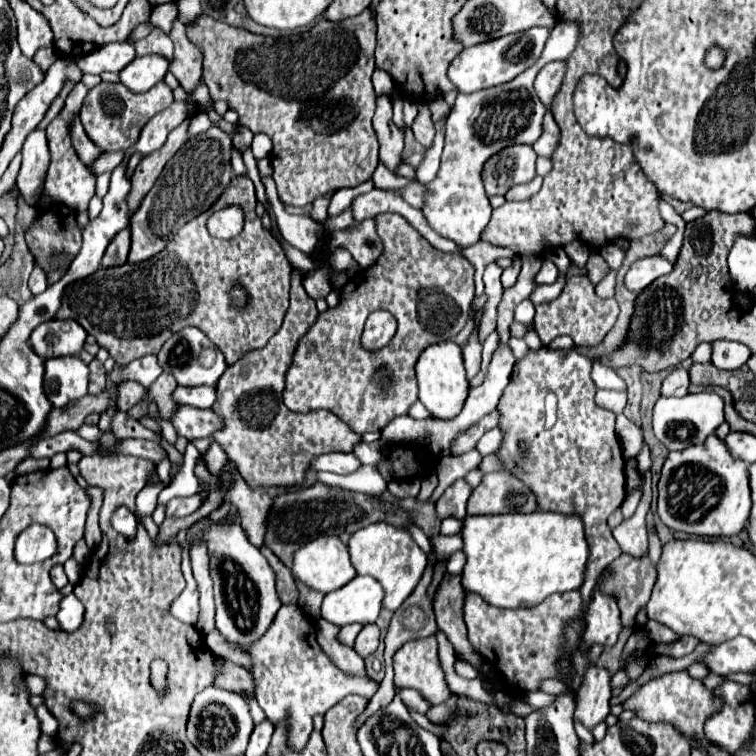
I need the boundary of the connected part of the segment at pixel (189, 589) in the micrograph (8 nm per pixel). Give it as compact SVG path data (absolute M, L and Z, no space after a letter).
M181 531L177 535L177 543L182 551L181 571L186 581L186 587L185 591L171 603L171 615L187 625L193 625L197 621L197 613L199 613L199 603L197 603L199 593L197 593L197 584L192 573L191 559L189 559L187 531Z

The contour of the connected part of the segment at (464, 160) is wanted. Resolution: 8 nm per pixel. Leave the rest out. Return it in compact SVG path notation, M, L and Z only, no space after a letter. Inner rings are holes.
M543 55L539 63L535 63L535 67L529 67L527 71L519 73L509 83L483 89L471 95L465 93L457 95L457 101L447 119L441 169L437 177L425 185L425 197L421 209L429 227L441 237L451 239L461 247L479 241L479 235L487 227L493 211L489 197L483 189L481 171L487 159L503 151L503 147L509 147L511 143L533 145L535 139L539 139L541 121L547 109L533 89L533 79L537 71L549 61L551 59ZM519 115L523 115L523 119L519 119Z

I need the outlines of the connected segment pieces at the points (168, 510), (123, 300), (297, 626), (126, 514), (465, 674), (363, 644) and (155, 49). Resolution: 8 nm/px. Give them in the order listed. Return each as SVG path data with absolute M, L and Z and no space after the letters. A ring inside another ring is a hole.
M191 495L191 497L175 497L167 503L165 507L165 517L187 517L191 513L195 513L201 507L201 499L199 495Z
M235 175L231 179L231 187L227 187L227 191L223 191L223 195L219 197L219 203L215 203L215 207L211 207L203 215L195 217L195 221L189 221L187 225L183 225L173 235L171 243L167 243L167 247L153 259L147 259L137 265L125 263L119 267L111 267L111 269L99 269L95 275L89 275L87 279L71 283L65 289L63 307L59 309L57 317L79 321L79 325L87 333L91 333L99 345L109 349L109 355L115 359L117 365L125 365L125 363L145 357L145 355L157 355L161 351L163 343L173 333L177 333L181 327L187 327L187 325L201 329L223 351L227 365L235 363L247 351L263 347L279 331L283 317L289 309L289 277L291 277L293 267L287 261L279 241L271 235L271 231L267 231L263 227L261 217L255 213L255 203L257 203L257 199L255 199L253 181L247 175ZM227 205L243 207L245 227L237 237L223 241L223 239L211 237L207 233L205 223L207 223L211 211L227 207ZM235 281L239 281L245 287L245 291L251 295L251 303L243 311L229 307L227 291L231 289L231 285Z
M283 605L277 611L267 633L257 639L257 643L243 647L227 641L233 651L249 655L249 673L253 675L255 697L267 719L273 725L283 721L287 721L289 725L295 723L295 747L299 747L299 751L307 745L307 739L313 731L315 715L327 713L327 709L339 703L345 695L357 693L369 699L377 691L377 683L371 683L363 677L349 677L329 661L329 657L317 643L317 629L313 625L315 623L311 623L311 619L303 613L299 605Z
M117 507L115 515L111 515L111 527L131 539L131 535L137 531L137 517L127 507Z
M457 659L457 661L455 661L455 671L457 671L457 675L463 677L463 679L475 679L475 677L477 677L477 671L475 671L467 661L463 661L463 659Z
M365 625L361 629L361 633L357 635L353 649L365 659L377 649L377 645L379 645L379 627L377 625Z
M153 27L153 31L145 39L141 39L133 45L135 45L135 53L139 57L149 55L149 53L159 53L159 55L165 55L167 59L173 57L173 43L159 27Z

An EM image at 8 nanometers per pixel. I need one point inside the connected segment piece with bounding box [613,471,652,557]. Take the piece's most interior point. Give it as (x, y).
(631, 534)

